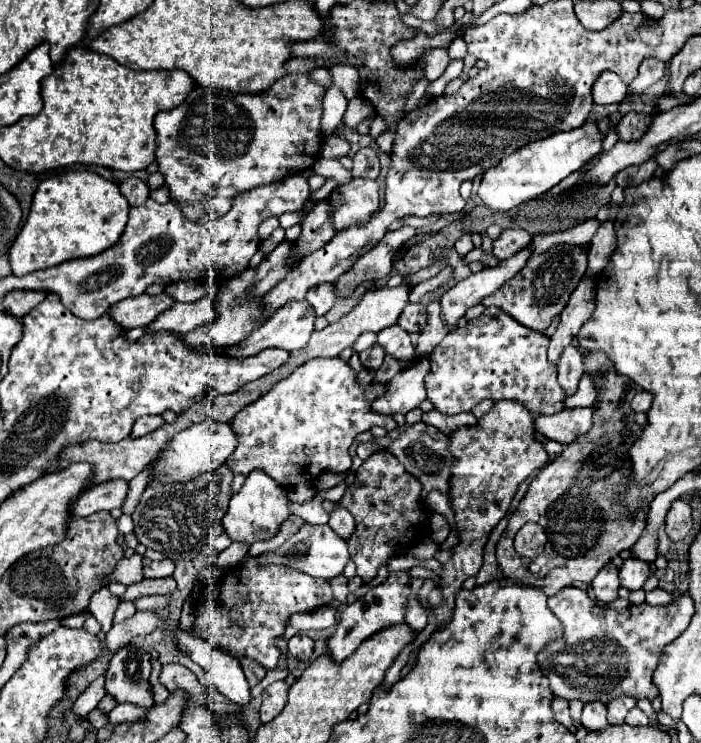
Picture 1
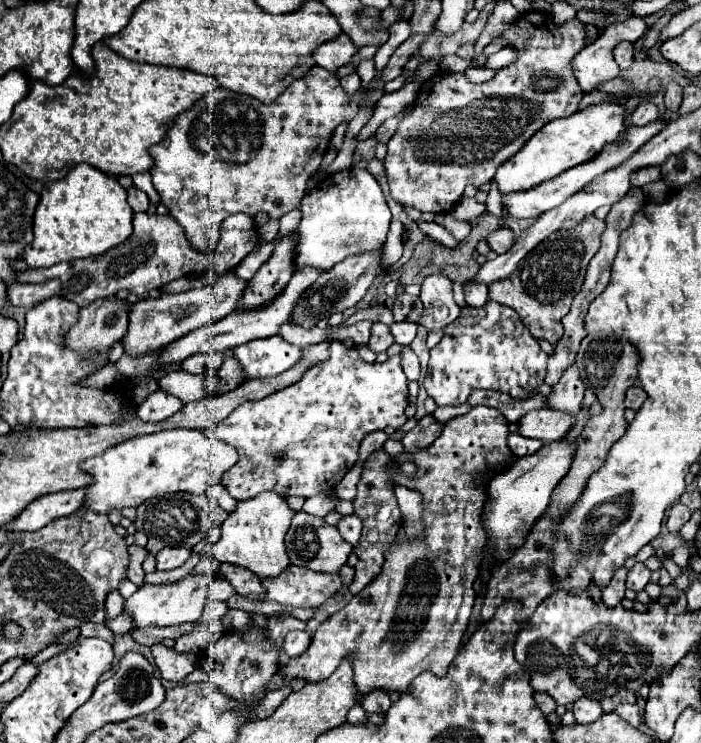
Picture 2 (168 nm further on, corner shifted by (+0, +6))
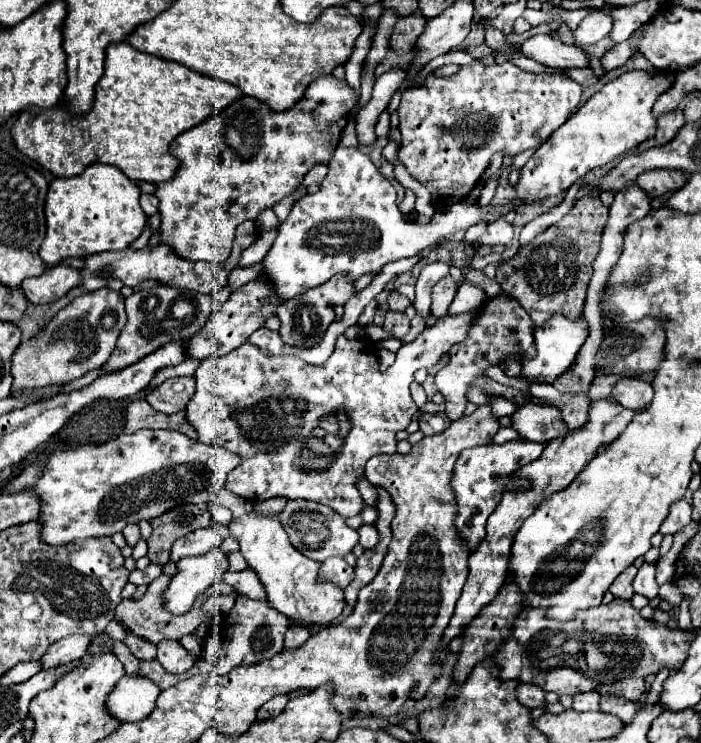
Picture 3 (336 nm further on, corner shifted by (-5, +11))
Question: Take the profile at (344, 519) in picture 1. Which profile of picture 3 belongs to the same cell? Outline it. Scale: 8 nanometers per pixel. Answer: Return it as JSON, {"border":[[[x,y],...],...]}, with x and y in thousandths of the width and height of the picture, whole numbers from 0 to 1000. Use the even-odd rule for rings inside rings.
{"border":[[[519,707],[511,712],[514,717],[514,734],[519,739],[534,739],[539,734],[539,715],[534,707]]]}

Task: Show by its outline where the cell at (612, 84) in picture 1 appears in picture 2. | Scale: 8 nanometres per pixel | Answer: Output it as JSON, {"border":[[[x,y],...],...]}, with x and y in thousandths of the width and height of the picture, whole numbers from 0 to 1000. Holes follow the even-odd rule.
{"border":[[[897,22],[892,30],[866,35],[863,43],[846,59],[835,62],[820,75],[817,94],[829,121],[846,124],[852,121],[854,113],[880,105],[883,89],[877,89],[872,78],[872,67],[877,57],[889,57],[894,54],[894,48],[917,48],[920,43],[923,43],[923,32],[909,22]]]}

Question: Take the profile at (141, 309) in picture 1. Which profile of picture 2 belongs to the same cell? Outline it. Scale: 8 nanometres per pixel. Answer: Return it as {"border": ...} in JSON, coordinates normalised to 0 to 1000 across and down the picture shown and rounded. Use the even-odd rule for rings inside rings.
{"border":[[[164,398],[144,401],[118,415],[110,439],[96,450],[96,466],[104,471],[153,474],[167,458],[173,458],[184,441],[187,412],[181,404]]]}

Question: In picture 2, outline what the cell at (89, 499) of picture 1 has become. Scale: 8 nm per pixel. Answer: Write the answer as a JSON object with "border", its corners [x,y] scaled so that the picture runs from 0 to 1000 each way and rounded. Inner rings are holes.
{"border":[[[124,657],[61,668],[61,670],[50,673],[44,678],[44,684],[39,684],[33,692],[27,692],[27,697],[21,697],[21,703],[13,703],[7,708],[7,713],[19,713],[19,716],[58,713],[78,697],[98,694],[98,692],[110,689],[118,681],[121,665],[124,665]]]}

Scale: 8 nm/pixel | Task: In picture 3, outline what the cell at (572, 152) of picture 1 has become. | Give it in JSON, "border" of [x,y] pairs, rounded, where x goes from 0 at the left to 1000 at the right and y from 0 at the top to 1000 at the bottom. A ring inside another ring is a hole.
{"border":[[[939,93],[893,96],[864,112],[805,168],[799,168],[799,174],[793,174],[745,225],[745,236],[733,252],[736,265],[750,273],[793,265],[839,230],[859,225],[893,209],[916,190],[930,187],[936,179],[936,157],[930,155],[930,144],[936,133],[959,117],[959,112],[961,98]]]}

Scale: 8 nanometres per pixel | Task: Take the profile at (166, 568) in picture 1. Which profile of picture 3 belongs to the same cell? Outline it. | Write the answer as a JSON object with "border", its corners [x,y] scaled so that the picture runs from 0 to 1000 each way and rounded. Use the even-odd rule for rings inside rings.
{"border":[[[305,709],[280,712],[280,715],[268,717],[268,723],[260,723],[257,728],[251,728],[251,734],[245,736],[245,755],[251,758],[260,750],[297,744],[300,739],[311,736],[317,728],[320,728],[320,723]]]}

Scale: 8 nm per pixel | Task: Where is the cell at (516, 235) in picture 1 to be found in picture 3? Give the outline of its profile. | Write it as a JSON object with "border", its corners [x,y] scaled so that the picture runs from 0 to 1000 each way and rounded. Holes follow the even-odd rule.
{"border":[[[710,292],[710,297],[702,297],[696,300],[696,308],[690,316],[685,316],[679,322],[679,330],[690,330],[690,332],[705,332],[705,330],[725,330],[730,324],[730,316],[733,316],[733,308],[730,303],[719,295],[719,292]]]}

